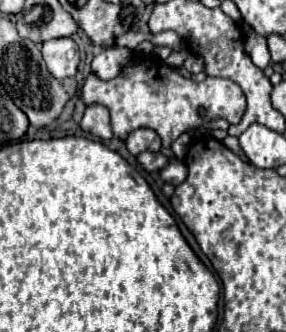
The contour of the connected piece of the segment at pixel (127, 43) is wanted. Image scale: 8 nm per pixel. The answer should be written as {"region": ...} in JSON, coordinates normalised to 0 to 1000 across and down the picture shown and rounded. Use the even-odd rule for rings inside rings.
{"region":[[[451,90],[441,102],[420,108],[406,123],[406,136],[420,142],[441,142],[458,151],[469,148],[490,127],[521,120],[528,102],[507,102],[490,93]]]}

